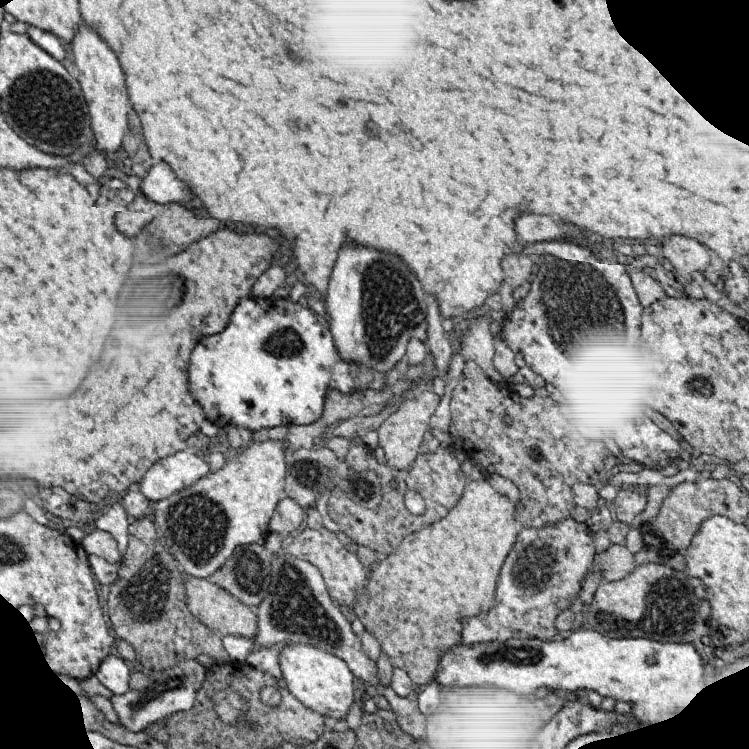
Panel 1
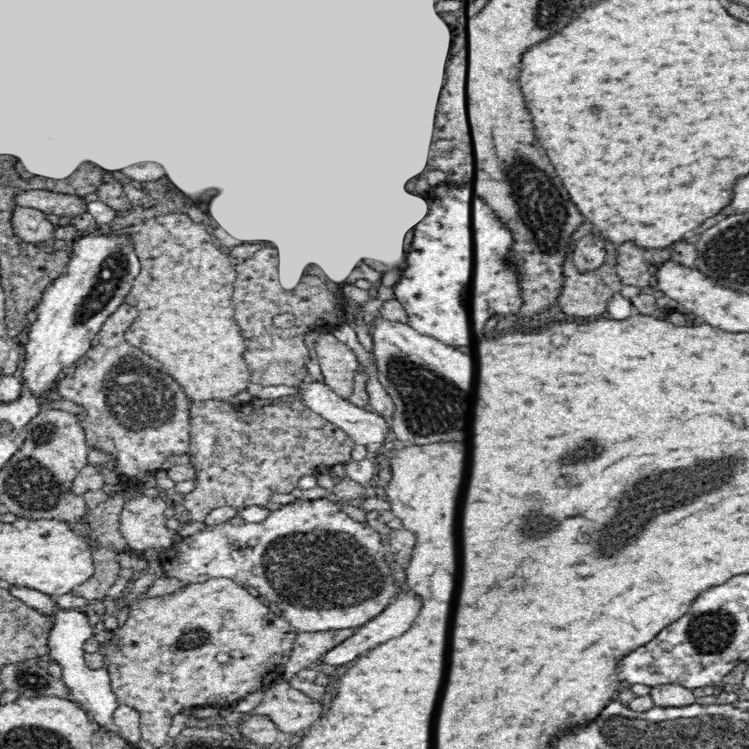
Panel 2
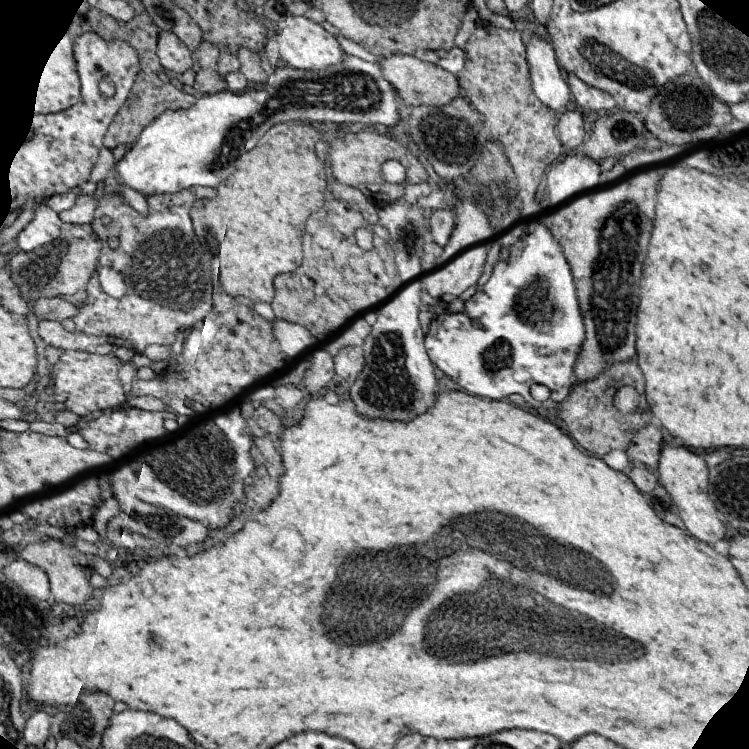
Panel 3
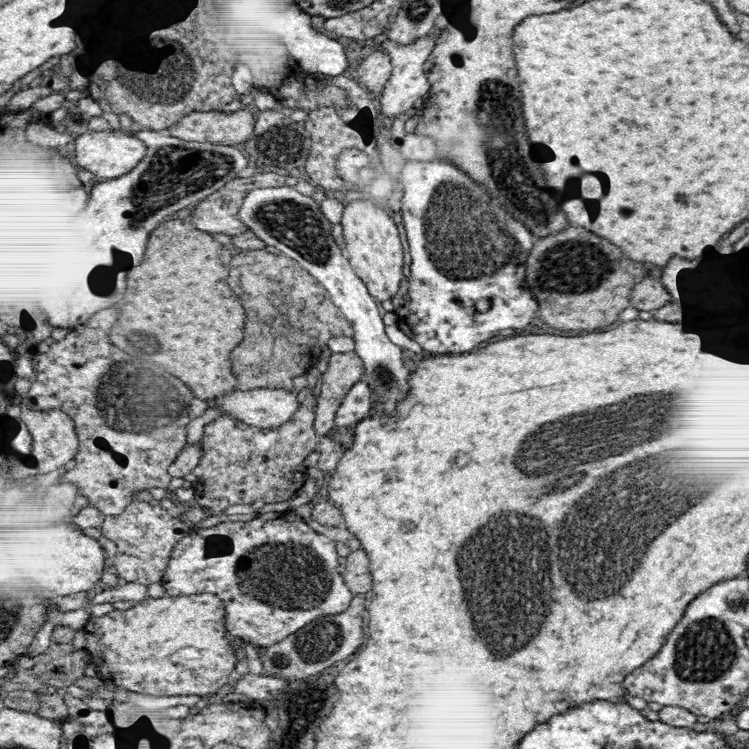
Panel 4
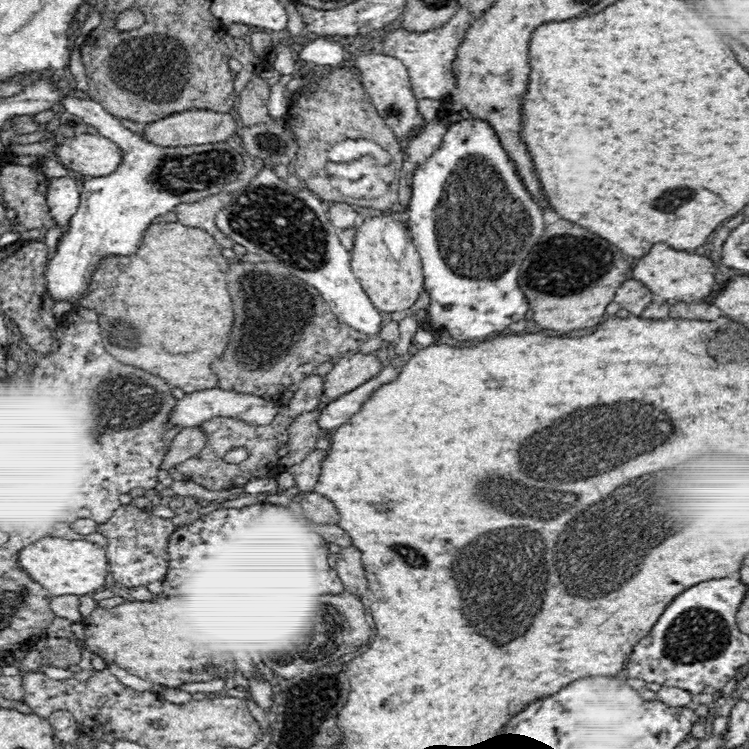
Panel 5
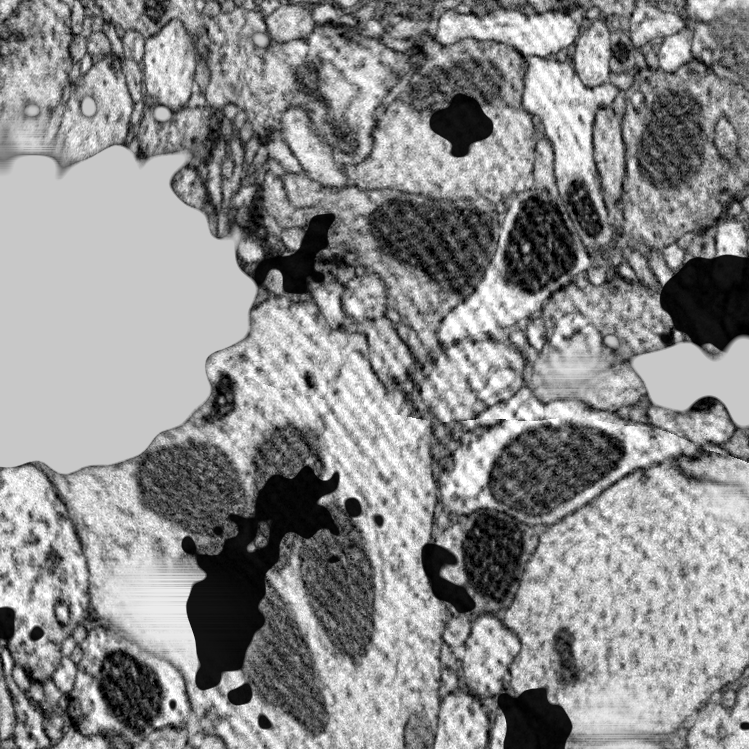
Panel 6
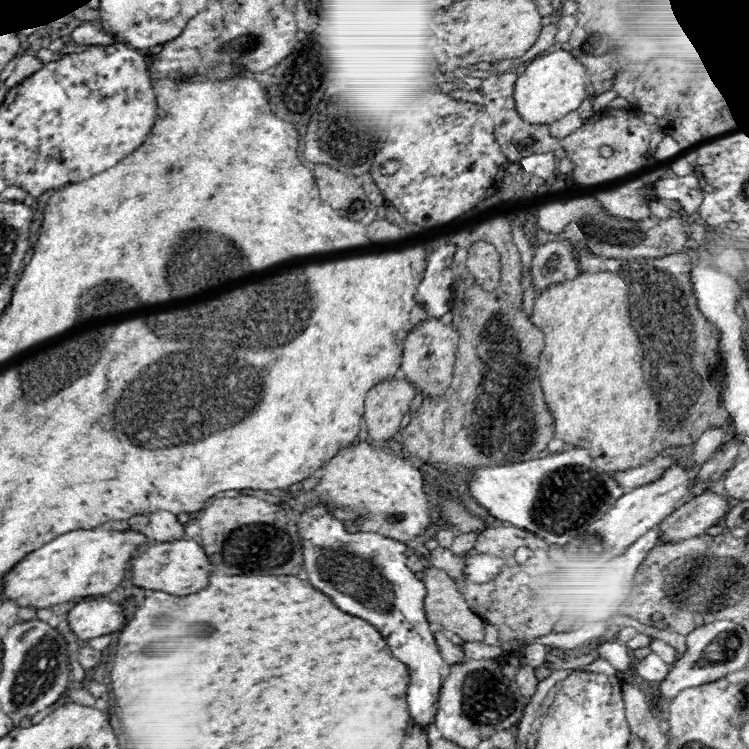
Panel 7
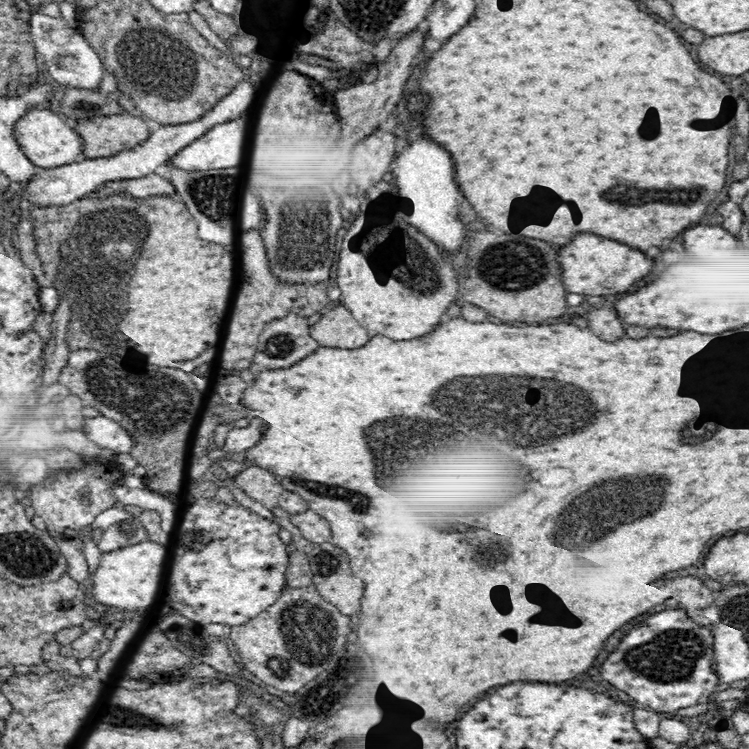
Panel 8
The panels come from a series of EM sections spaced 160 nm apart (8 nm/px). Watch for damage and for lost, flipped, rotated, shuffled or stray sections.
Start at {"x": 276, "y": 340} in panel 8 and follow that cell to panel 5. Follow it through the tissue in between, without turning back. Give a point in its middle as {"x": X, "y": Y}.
{"x": 224, "y": 434}

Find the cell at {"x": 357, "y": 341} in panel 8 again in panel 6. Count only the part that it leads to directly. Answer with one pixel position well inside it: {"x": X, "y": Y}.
{"x": 388, "y": 357}

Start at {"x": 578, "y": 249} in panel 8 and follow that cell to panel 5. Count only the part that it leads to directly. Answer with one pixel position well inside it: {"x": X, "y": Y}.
{"x": 686, "y": 277}

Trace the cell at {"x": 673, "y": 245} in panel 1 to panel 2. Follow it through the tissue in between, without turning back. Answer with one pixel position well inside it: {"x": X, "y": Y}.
{"x": 294, "y": 712}

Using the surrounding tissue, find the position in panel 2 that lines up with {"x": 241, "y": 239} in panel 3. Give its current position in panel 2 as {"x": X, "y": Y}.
{"x": 184, "y": 348}

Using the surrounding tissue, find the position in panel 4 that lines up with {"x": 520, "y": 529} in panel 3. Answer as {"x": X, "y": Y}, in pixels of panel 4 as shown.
{"x": 593, "y": 426}

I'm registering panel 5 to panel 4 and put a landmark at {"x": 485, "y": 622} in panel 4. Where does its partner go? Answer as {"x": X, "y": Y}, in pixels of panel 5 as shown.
{"x": 487, "y": 619}

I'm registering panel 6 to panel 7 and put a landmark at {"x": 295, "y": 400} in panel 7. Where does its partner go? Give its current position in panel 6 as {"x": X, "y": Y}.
{"x": 369, "y": 456}

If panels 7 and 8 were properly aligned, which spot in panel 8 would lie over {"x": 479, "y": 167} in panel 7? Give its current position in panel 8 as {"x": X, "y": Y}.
{"x": 191, "y": 537}

